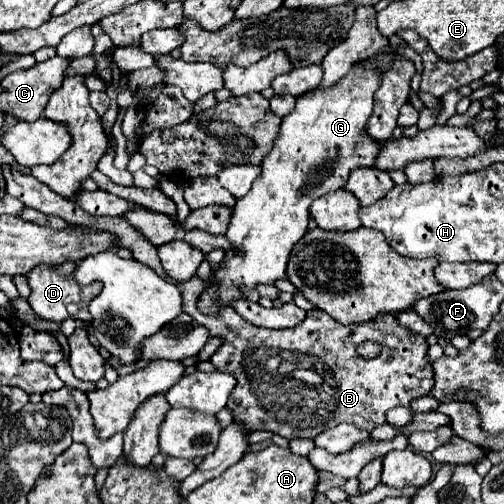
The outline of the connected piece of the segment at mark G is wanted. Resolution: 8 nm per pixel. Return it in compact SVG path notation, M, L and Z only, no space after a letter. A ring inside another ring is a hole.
M355 64L335 88L297 98L295 110L281 122L273 150L263 158L261 176L233 208L225 236L233 244L235 254L225 256L221 266L213 270L213 278L207 280L199 296L199 312L217 316L221 308L245 298L243 288L255 290L259 284L275 284L279 278L285 278L291 248L307 232L311 202L343 188L351 170L371 166L371 160L375 160L375 140L365 136L363 128L373 112L373 94L379 88L381 72Z

